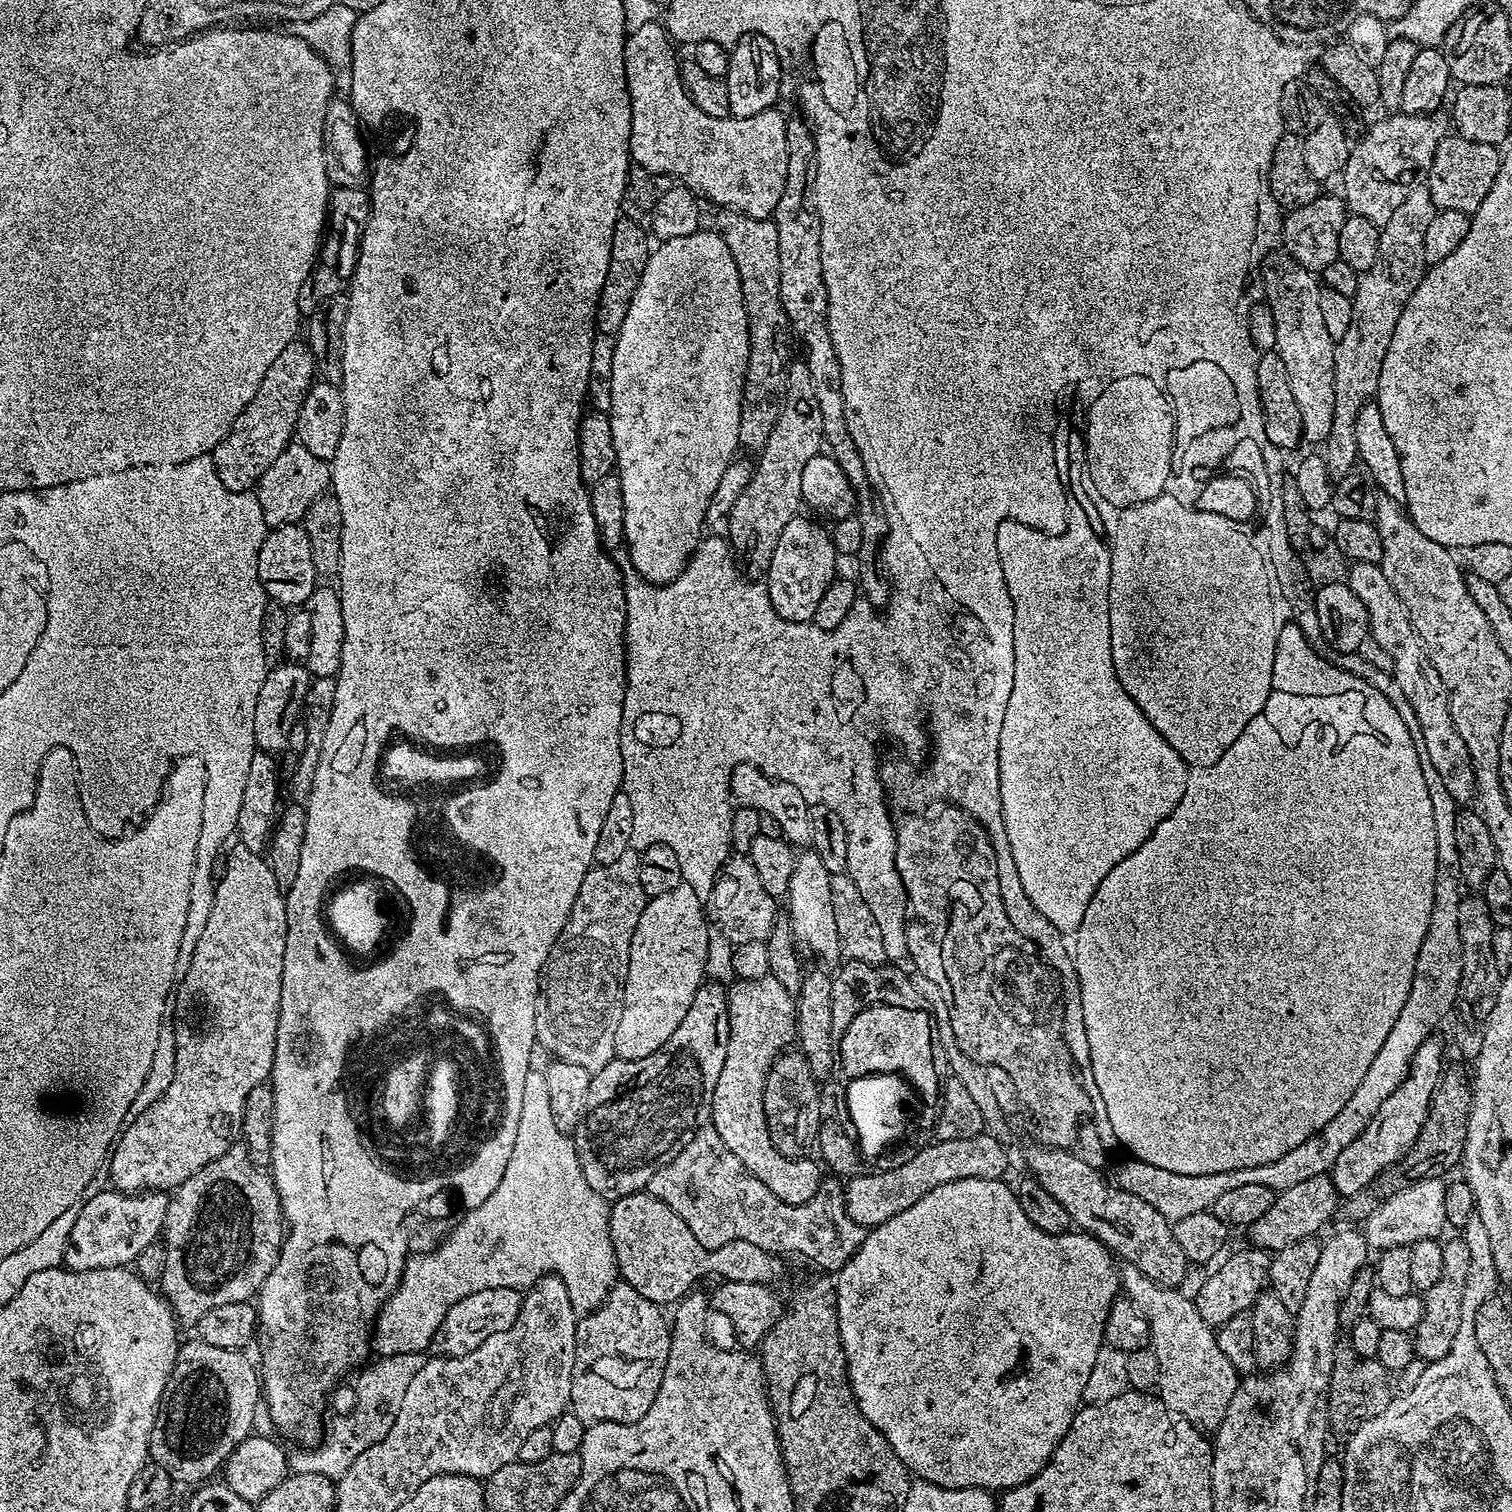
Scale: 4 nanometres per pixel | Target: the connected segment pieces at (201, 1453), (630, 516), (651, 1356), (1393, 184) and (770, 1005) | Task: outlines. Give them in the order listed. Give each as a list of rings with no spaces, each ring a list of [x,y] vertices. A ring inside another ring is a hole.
[[[191,1338],[179,1345],[176,1365],[166,1382],[166,1390],[156,1412],[154,1430],[150,1434],[148,1454],[151,1463],[162,1466],[173,1481],[199,1485],[208,1482],[221,1471],[222,1465],[247,1436],[254,1432],[254,1410],[262,1404],[262,1377],[257,1365],[244,1357],[241,1349],[222,1350],[222,1346],[210,1346],[199,1338]]]
[[[697,230],[682,238],[660,240],[657,248],[648,256],[644,269],[640,272],[640,281],[628,300],[628,309],[624,312],[624,321],[620,324],[620,333],[615,333],[614,354],[612,355],[612,374],[606,381],[608,387],[608,415],[612,446],[616,455],[615,475],[620,477],[622,488],[622,506],[624,507],[624,544],[628,557],[638,570],[640,577],[648,584],[669,584],[688,564],[702,539],[706,525],[704,515],[708,503],[714,497],[722,474],[730,466],[740,448],[738,426],[742,410],[744,393],[744,375],[748,369],[748,319],[746,306],[742,302],[742,282],[738,278],[738,266],[734,266],[734,254],[722,242],[719,232],[715,230]]]
[[[617,1282],[604,1300],[604,1305],[576,1321],[576,1357],[570,1386],[570,1412],[585,1426],[593,1424],[633,1424],[654,1406],[670,1358],[672,1330],[664,1321],[661,1305],[648,1301],[634,1286]]]
[[[1388,114],[1385,120],[1380,120],[1356,145],[1351,145],[1350,151],[1342,161],[1342,171],[1338,180],[1344,183],[1342,199],[1349,213],[1366,218],[1377,226],[1382,226],[1394,214],[1402,198],[1406,198],[1409,188],[1417,183],[1416,171],[1427,169],[1432,160],[1432,151],[1436,148],[1438,131],[1436,124],[1428,114]]]
[[[769,974],[766,978],[754,980],[736,980],[733,988],[727,989],[728,1021],[730,1022],[730,1038],[726,1046],[726,1063],[722,1065],[722,1074],[718,1074],[718,1086],[714,1086],[714,1102],[712,1103],[711,1127],[718,1130],[722,1142],[730,1146],[730,1154],[742,1161],[742,1166],[754,1174],[757,1185],[769,1188],[777,1196],[779,1203],[784,1206],[795,1206],[810,1202],[820,1190],[822,1179],[821,1165],[815,1159],[801,1158],[791,1160],[786,1158],[768,1137],[766,1114],[764,1113],[764,1083],[770,1074],[772,1064],[777,1056],[789,1047],[788,1044],[797,1039],[798,1021],[796,1018],[796,1002],[793,996]]]

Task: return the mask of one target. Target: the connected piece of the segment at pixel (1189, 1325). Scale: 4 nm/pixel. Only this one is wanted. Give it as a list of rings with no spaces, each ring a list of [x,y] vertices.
[[[1129,1264],[1122,1268],[1122,1288],[1128,1291],[1127,1299],[1148,1323],[1150,1347],[1158,1358],[1160,1371],[1160,1403],[1179,1419],[1189,1420],[1195,1428],[1216,1429],[1226,1414],[1226,1406],[1230,1406],[1230,1398],[1234,1398],[1238,1374],[1226,1354],[1218,1350],[1213,1327],[1205,1323],[1195,1303],[1189,1297],[1187,1300],[1183,1291],[1163,1288]]]

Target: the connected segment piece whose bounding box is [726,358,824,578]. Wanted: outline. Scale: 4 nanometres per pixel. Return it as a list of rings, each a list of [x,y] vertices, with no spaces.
[[[793,359],[786,372],[786,390],[778,422],[774,422],[766,446],[759,449],[757,456],[760,457],[754,460],[749,484],[738,495],[726,517],[726,539],[739,567],[749,577],[760,578],[767,573],[770,558],[774,558],[774,546],[778,546],[778,537],[786,530],[786,522],[801,515],[804,504],[802,470],[810,458],[821,455],[824,443],[819,408],[810,370],[803,359]]]

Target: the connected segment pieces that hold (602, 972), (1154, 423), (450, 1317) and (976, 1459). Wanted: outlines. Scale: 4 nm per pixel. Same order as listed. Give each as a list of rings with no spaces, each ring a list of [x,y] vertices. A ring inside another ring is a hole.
[[[630,847],[616,861],[589,868],[586,878],[582,878],[582,886],[578,890],[578,898],[574,898],[568,920],[556,940],[555,952],[549,956],[540,973],[540,995],[536,1002],[537,1045],[541,1049],[544,1047],[553,1061],[582,1066],[593,1074],[617,1059],[616,1035],[618,1022],[622,1022],[628,951],[646,903],[642,882],[638,882],[639,861],[640,853]]]
[[[1122,379],[1093,405],[1091,428],[1085,437],[1084,467],[1090,472],[1090,478],[1104,501],[1131,508],[1140,501],[1154,499],[1167,489],[1174,442],[1170,434],[1170,414],[1158,386],[1143,379]]]
[[[494,1287],[475,1291],[460,1299],[447,1311],[446,1318],[435,1332],[430,1348],[436,1356],[465,1357],[482,1346],[487,1338],[516,1324],[523,1311],[523,1293],[517,1288]]]
[[[966,1178],[958,1182],[950,1182],[946,1186],[938,1186],[938,1190],[930,1190],[930,1194],[926,1194],[926,1198],[918,1198],[918,1202],[914,1202],[914,1206],[910,1206],[910,1210],[902,1210],[902,1214],[894,1214],[894,1218],[890,1218],[871,1229],[865,1235],[860,1249],[848,1259],[846,1266],[842,1266],[834,1276],[840,1341],[846,1354],[848,1381],[854,1390],[854,1398],[858,1402],[862,1414],[866,1414],[868,1421],[884,1435],[886,1442],[890,1442],[894,1454],[898,1454],[898,1458],[904,1463],[909,1473],[925,1484],[937,1484],[940,1488],[981,1488],[989,1493],[996,1494],[1001,1490],[1017,1488],[1020,1484],[1025,1484],[1028,1480],[1033,1480],[1035,1476],[1039,1475],[1040,1471],[1048,1465],[1048,1460],[1051,1459],[1056,1448],[1062,1442],[1066,1430],[1070,1430],[1070,1422],[1082,1407],[1084,1391],[1086,1390],[1086,1377],[1090,1375],[1090,1369],[1094,1367],[1094,1358],[1098,1358],[1098,1350],[1104,1344],[1106,1316],[1113,1300],[1117,1299],[1118,1296],[1118,1268],[1112,1265],[1114,1257],[1095,1236],[1090,1236],[1088,1233],[1079,1230],[1069,1230],[1063,1236],[1050,1236],[1042,1230],[1038,1230],[1038,1226],[1034,1226],[1034,1222],[1030,1222],[1030,1218],[1026,1218],[1026,1214],[1022,1214],[1022,1206],[1017,1193],[1013,1189],[1011,1192],[1004,1183],[1003,1179]]]

